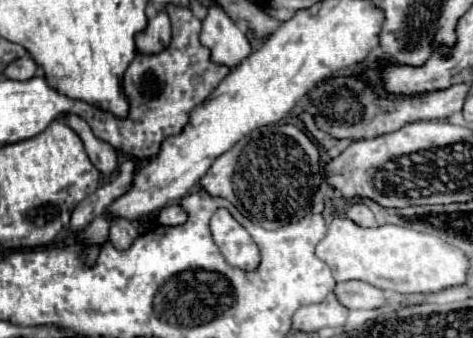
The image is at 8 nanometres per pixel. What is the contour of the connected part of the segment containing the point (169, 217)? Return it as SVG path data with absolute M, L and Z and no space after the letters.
M173 203L173 205L167 205L165 209L161 209L161 213L157 215L157 221L161 225L183 225L187 221L187 213L181 209L179 203Z

